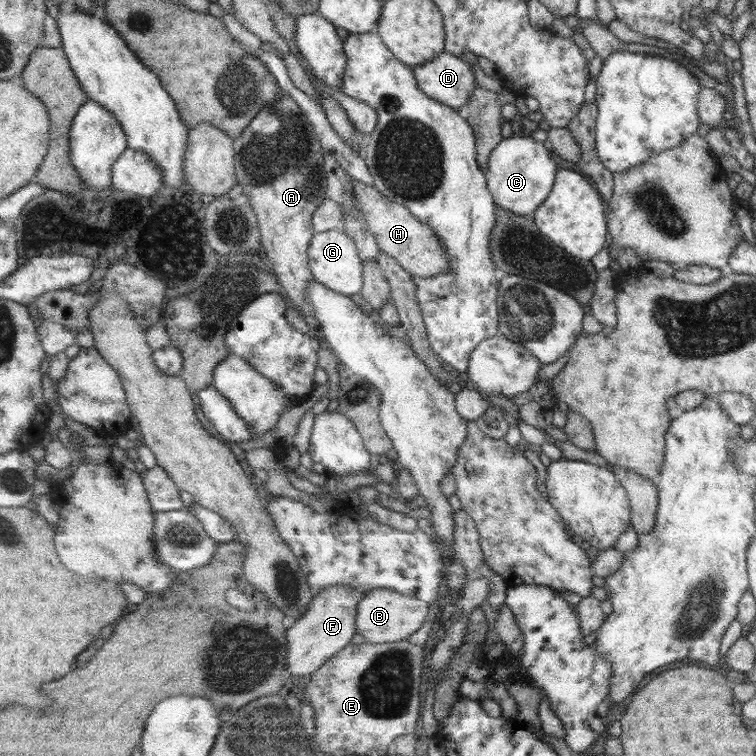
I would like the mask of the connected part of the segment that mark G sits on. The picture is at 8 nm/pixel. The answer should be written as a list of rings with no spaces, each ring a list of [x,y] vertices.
[[[335,229],[314,234],[310,244],[310,267],[314,277],[327,288],[347,296],[360,294],[364,287],[364,260],[357,245],[344,230]]]

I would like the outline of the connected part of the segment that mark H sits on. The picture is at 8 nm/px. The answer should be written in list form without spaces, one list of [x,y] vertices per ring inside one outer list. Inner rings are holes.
[[[354,180],[353,192],[358,198],[361,218],[375,235],[380,249],[396,258],[399,264],[413,277],[437,276],[450,270],[450,260],[446,248],[437,233],[410,212],[407,205],[385,196],[377,187]]]

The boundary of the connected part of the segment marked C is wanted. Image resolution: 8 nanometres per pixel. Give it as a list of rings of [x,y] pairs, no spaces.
[[[524,134],[503,138],[491,153],[489,170],[486,173],[488,188],[496,204],[517,216],[534,216],[546,202],[557,179],[558,169],[551,148]]]

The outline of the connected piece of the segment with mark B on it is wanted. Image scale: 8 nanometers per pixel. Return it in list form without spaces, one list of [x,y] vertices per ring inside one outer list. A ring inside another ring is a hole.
[[[374,588],[358,604],[358,634],[375,644],[397,642],[415,634],[427,622],[429,603],[388,588]]]

